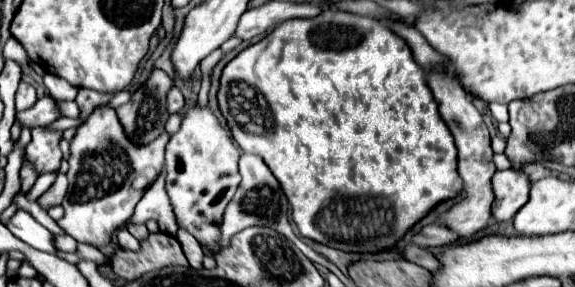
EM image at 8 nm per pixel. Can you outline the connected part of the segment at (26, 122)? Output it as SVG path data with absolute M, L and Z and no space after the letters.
M45 96L45 98L39 98L33 108L17 112L17 122L21 124L21 128L33 130L37 126L51 124L53 120L57 120L57 116L59 116L59 112L57 112L55 100L51 96Z

